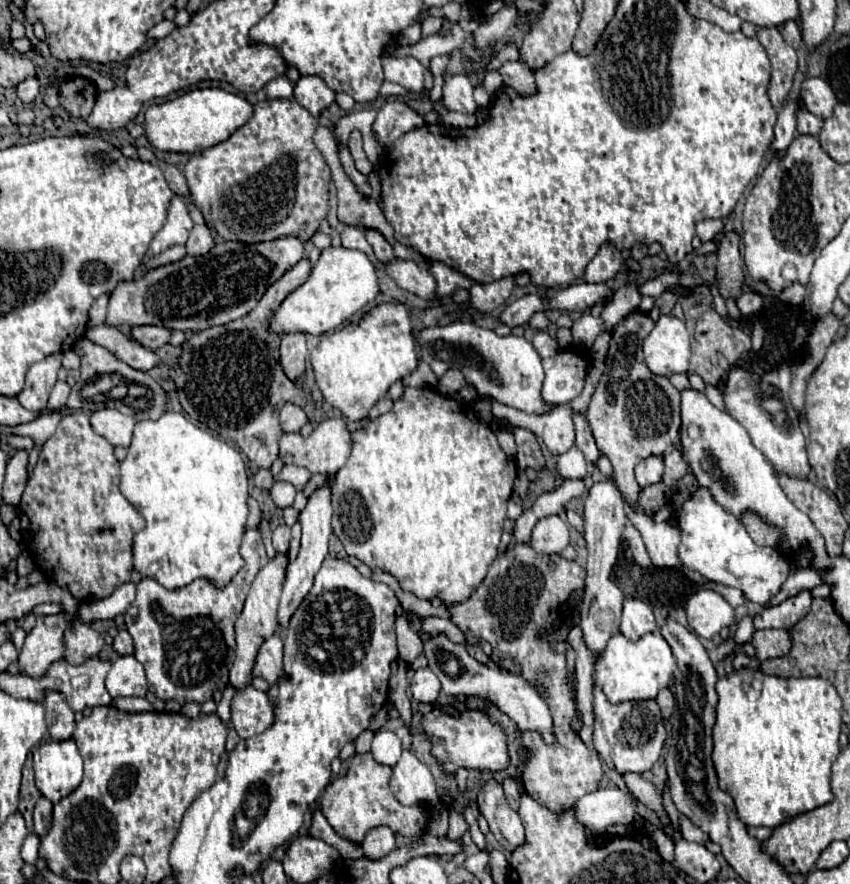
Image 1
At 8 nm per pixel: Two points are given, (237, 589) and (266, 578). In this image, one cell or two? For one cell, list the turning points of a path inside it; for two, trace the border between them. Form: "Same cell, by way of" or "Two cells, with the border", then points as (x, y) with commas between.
Two cells, with the border (231, 669), (236, 649), (235, 623), (243, 610), (249, 589), (257, 573), (270, 559)

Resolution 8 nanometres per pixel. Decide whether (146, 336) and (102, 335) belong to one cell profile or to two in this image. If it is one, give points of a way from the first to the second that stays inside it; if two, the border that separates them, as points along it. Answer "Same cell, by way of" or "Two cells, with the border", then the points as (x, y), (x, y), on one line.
Two cells, with the border (127, 331), (128, 336), (131, 339), (133, 339), (133, 341), (136, 341), (139, 345), (143, 345), (143, 347), (146, 347), (151, 351), (156, 351)

